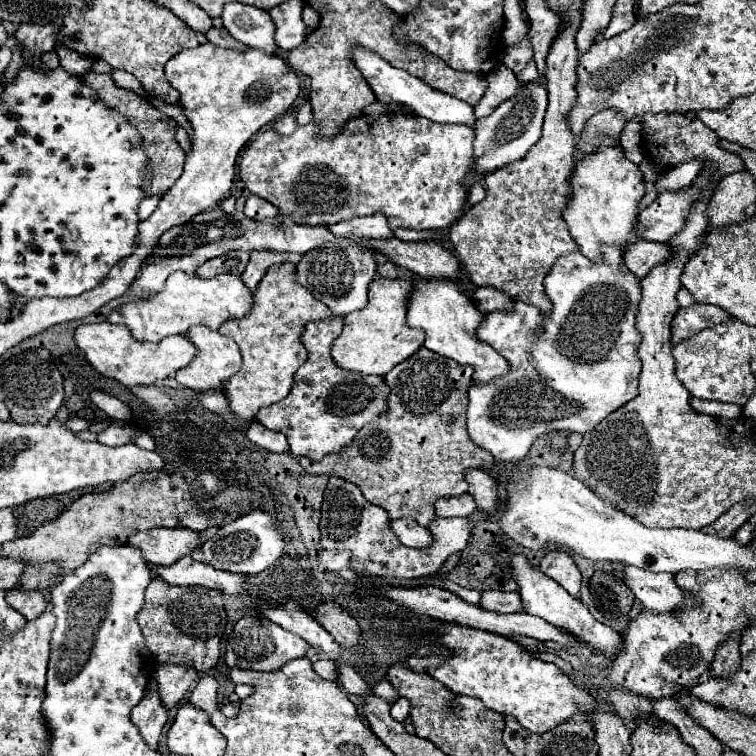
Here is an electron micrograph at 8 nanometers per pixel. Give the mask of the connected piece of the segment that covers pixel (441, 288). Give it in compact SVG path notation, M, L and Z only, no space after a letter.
M413 275L413 291L409 293L409 297L411 301L407 303L405 321L409 327L421 327L425 331L427 349L455 359L461 365L471 365L475 369L473 379L477 383L489 383L509 371L507 361L493 347L477 339L475 331L485 317L477 311L475 303L459 289L455 281L425 281L423 277Z

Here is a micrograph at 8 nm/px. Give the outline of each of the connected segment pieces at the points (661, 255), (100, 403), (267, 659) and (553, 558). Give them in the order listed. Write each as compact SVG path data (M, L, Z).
M641 239L641 241L635 241L633 245L629 245L629 249L625 249L623 261L637 279L643 279L655 265L665 263L671 257L671 253L673 251L669 249L669 245Z
M91 391L91 401L93 401L93 403L101 409L101 411L105 411L109 417L123 419L123 421L127 421L127 419L131 417L131 409L129 409L123 401L115 399L115 397L107 395L107 393L101 393L101 391Z
M243 617L237 621L229 641L227 641L227 665L239 669L253 669L253 671L277 671L289 659L303 657L309 645L305 639L281 629L279 625L271 623L267 617Z
M549 551L543 555L539 569L557 581L565 591L569 591L573 597L579 597L581 589L581 573L575 565L575 561L563 553L563 551Z

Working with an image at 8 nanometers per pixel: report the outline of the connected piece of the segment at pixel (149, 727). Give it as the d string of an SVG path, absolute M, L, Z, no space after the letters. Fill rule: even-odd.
M149 683L145 687L143 699L133 707L131 721L133 721L133 725L137 725L137 729L145 737L147 745L151 749L157 749L163 725L167 723L167 709L165 709L165 705L161 705L161 697L157 693L155 683Z

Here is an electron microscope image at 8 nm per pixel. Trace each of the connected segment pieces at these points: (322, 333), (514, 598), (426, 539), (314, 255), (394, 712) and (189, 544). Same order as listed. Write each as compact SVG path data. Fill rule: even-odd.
M337 317L311 321L305 325L301 341L309 357L295 373L291 393L285 399L259 409L261 413L257 413L259 423L287 437L289 453L295 459L309 457L313 461L321 461L327 453L341 451L353 441L363 425L375 421L387 407L389 387L385 385L383 377L345 371L333 363L329 349L333 341L341 335L341 327L343 321Z
M483 591L479 605L495 613L517 613L523 609L519 593L503 593L503 591Z
M411 517L391 519L389 521L389 529L397 535L397 539L403 545L409 545L409 547L429 547L429 543L431 543L431 533L425 527L421 527L417 521L413 521Z
M325 245L303 255L297 263L297 281L313 293L315 299L323 301L337 317L345 317L351 311L359 311L367 305L367 287L375 277L375 251L365 251L359 245Z
M397 699L397 703L391 707L391 717L395 719L395 721L407 721L407 717L409 717L409 709L411 709L411 703L407 701L407 699Z
M157 527L149 531L139 531L133 533L127 541L127 545L141 549L141 555L145 557L147 563L165 565L165 567L173 565L173 561L181 557L187 557L201 543L203 539L199 533L183 527L175 527L175 529Z

